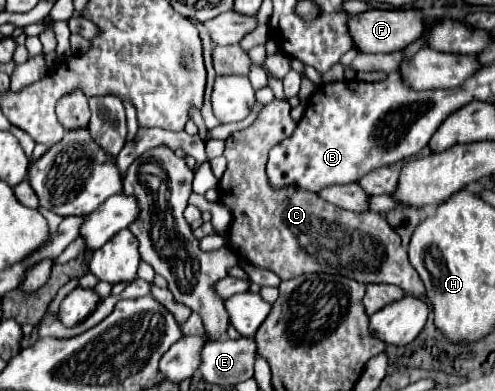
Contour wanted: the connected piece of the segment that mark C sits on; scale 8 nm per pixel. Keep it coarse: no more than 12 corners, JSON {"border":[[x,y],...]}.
{"border":[[275,98],[225,140],[229,250],[291,280],[341,272],[425,296],[377,212],[273,188]]}

